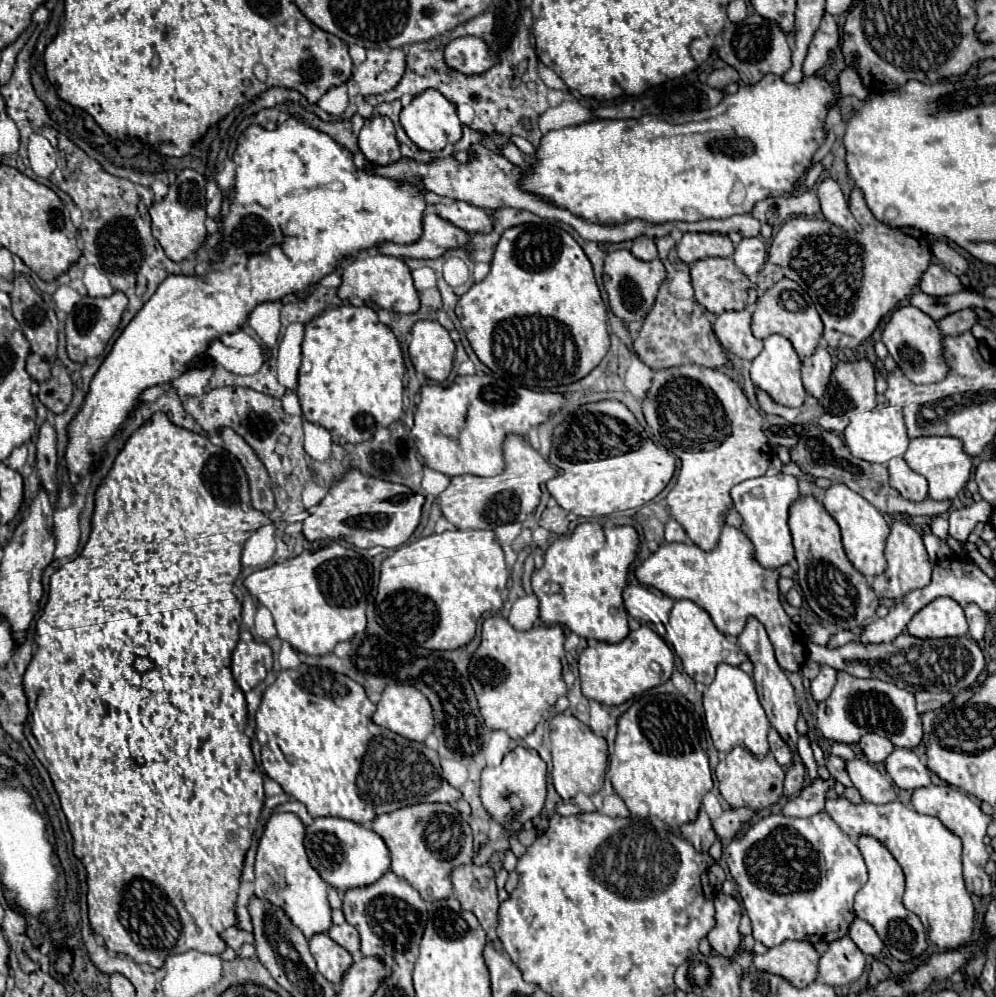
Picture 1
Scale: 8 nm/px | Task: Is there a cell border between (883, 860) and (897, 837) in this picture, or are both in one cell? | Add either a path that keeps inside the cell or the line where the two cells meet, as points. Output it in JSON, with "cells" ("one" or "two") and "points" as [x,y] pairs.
{"cells":"two","points":[[855,839],[863,834],[871,835],[888,848],[888,851],[894,855],[896,861],[900,863],[900,867],[902,867],[904,872],[904,894]]}

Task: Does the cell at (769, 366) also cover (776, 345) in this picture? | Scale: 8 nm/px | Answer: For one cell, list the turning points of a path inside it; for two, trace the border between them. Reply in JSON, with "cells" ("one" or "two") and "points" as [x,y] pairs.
{"cells":"one","points":[[774,355]]}

